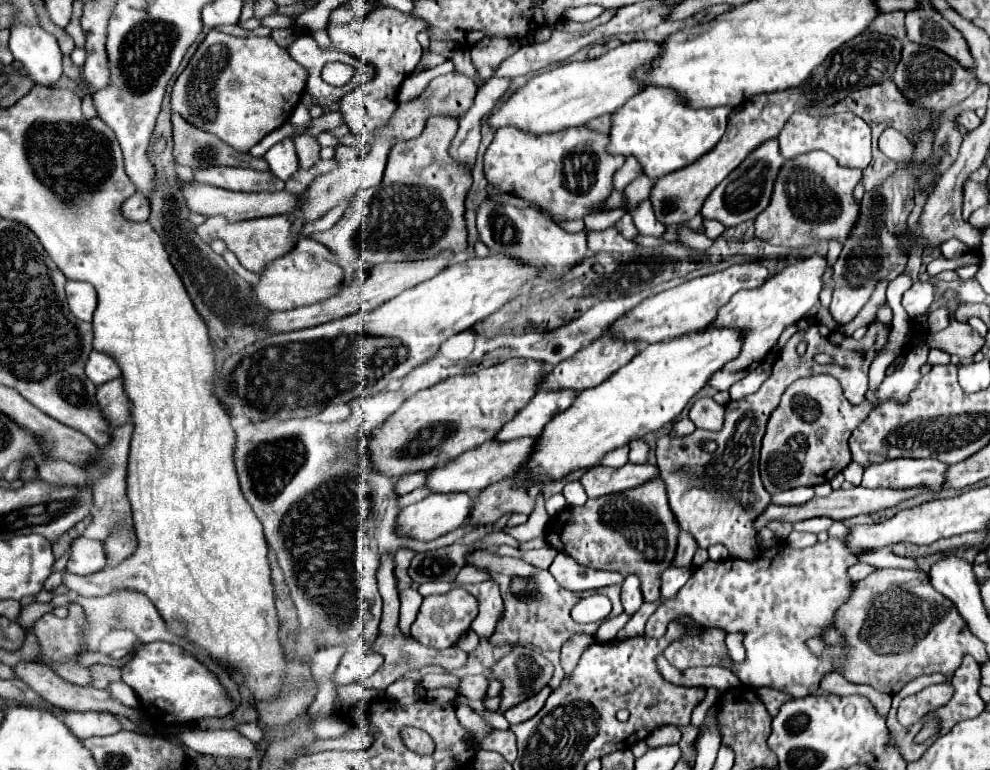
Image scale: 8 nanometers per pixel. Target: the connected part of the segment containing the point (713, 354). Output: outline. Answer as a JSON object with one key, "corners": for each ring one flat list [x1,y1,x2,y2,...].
{"corners":[[722,327,648,345,604,383,580,391,572,407,544,427,528,473,538,475,538,483,562,479,576,469,594,467,608,451,672,423,708,379,740,355,742,341,742,331]]}

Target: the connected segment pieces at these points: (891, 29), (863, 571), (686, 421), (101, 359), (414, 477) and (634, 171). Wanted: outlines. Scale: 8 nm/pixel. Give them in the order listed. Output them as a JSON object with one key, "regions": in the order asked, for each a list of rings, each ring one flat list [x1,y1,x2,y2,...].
{"regions":[[[880,13,876,21,872,21,872,31,882,35,892,35,896,39,904,39,904,13]],[[859,561,848,569,848,576,852,581,858,582,874,571,876,571,876,567]],[[682,417,682,419,678,419,678,421,674,421,672,423,672,435,688,435,688,433,692,433,696,427,694,427,694,423,692,423,692,419,690,417]],[[92,351,90,359,86,363,86,375,94,385,104,385,116,377,122,375,118,363,114,361,114,357,100,353,100,351]],[[424,471,424,473,408,473,406,477,402,477,402,481,400,481,400,485,398,485,398,493,404,495,404,493,410,493,410,491,422,487,424,481,428,479,428,473,430,473,430,471]],[[628,157,626,159,626,163,616,171,616,175,614,175,614,189,616,191,624,191,624,187,628,185,628,183,632,183,638,175,642,175,644,171,642,171,642,165,638,163,638,159,636,157]]]}

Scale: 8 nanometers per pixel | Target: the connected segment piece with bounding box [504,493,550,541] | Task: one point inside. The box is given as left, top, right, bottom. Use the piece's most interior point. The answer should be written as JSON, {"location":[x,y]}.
{"location":[534,527]}

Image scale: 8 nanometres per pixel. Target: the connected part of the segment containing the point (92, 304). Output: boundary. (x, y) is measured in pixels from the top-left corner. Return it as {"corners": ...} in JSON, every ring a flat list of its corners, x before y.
{"corners":[[66,281,66,297,72,313,82,321,92,321,96,309,96,289,90,283]]}

